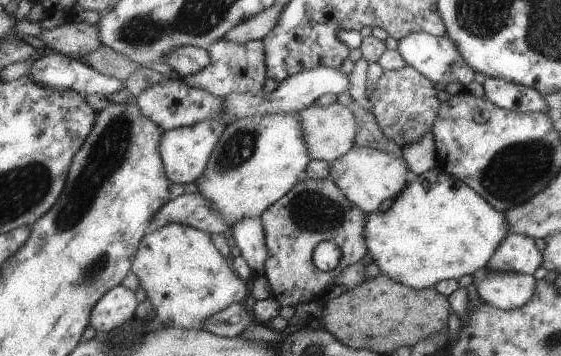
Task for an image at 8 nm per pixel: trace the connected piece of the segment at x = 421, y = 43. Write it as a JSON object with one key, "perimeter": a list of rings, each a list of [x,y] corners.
{"perimeter":[[[426,32],[412,33],[406,38],[399,41],[397,50],[406,58],[408,65],[422,72],[429,80],[435,84],[452,84],[452,82],[460,82],[464,86],[468,86],[474,81],[476,70],[466,62],[466,58],[462,56],[460,48],[450,36],[435,36]]]}

